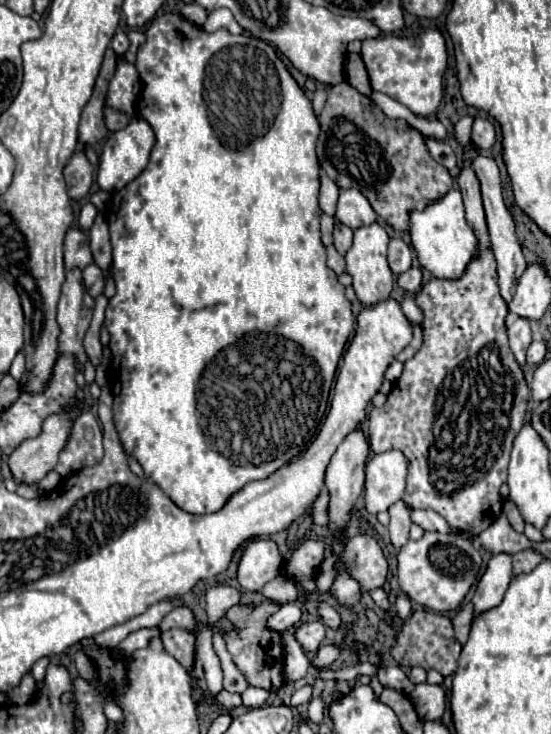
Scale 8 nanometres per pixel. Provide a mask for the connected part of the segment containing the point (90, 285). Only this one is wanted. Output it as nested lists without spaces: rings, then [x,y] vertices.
[[[88,264],[82,270],[82,278],[84,278],[88,294],[92,294],[92,298],[96,298],[104,292],[104,272],[96,264]]]

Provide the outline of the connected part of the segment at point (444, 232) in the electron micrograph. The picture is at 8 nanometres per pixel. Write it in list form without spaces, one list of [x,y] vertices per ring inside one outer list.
[[[450,190],[444,198],[426,206],[426,210],[412,212],[410,238],[412,238],[412,246],[416,248],[422,268],[432,272],[436,278],[458,280],[464,274],[466,266],[478,256],[478,238],[466,222],[460,190]]]

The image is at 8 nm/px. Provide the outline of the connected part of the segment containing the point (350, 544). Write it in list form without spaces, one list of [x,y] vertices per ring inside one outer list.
[[[370,534],[352,536],[346,542],[342,560],[362,588],[374,590],[386,582],[388,564],[378,542]]]

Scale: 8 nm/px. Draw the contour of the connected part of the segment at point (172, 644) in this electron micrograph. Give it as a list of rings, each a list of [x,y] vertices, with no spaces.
[[[168,630],[162,634],[164,650],[174,656],[190,674],[196,666],[196,634],[184,630]]]

